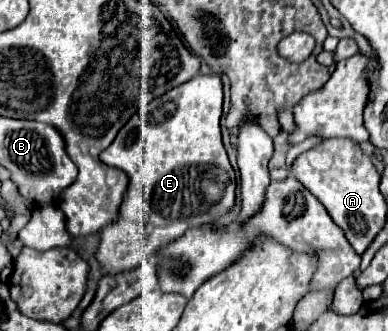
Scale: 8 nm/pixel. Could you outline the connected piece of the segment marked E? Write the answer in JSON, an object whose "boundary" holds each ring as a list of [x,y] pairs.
{"boundary":[[[196,75],[190,81],[174,87],[162,97],[152,99],[146,107],[138,109],[130,121],[120,129],[110,147],[100,153],[100,161],[122,169],[130,183],[120,205],[120,217],[102,229],[98,247],[98,261],[108,273],[120,273],[138,265],[140,251],[154,255],[164,243],[182,237],[186,229],[202,227],[226,215],[234,207],[236,177],[228,161],[220,135],[222,115],[222,81],[218,75]]]}

